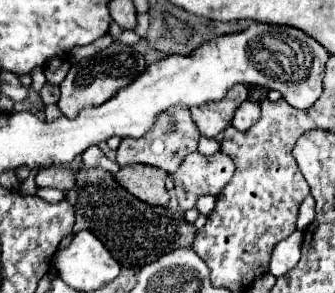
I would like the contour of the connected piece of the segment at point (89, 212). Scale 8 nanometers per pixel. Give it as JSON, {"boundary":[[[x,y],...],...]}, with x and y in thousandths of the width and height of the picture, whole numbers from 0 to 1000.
{"boundary":[[[239,577],[227,638],[197,659],[197,686],[227,720],[221,795],[245,782],[275,788],[304,829],[316,829],[340,884],[382,918],[418,925],[490,863],[537,843],[573,843],[585,809],[585,775],[561,761],[549,734],[507,706],[460,706],[406,679],[358,638],[358,625],[346,631],[340,597],[304,577]]]}

